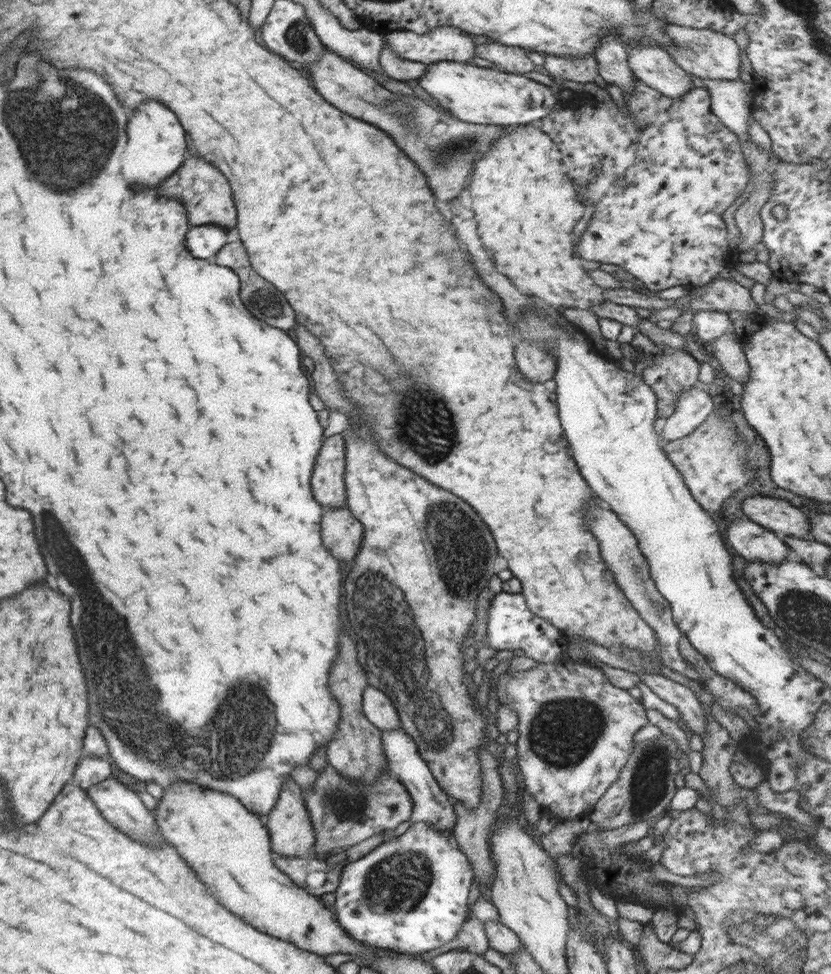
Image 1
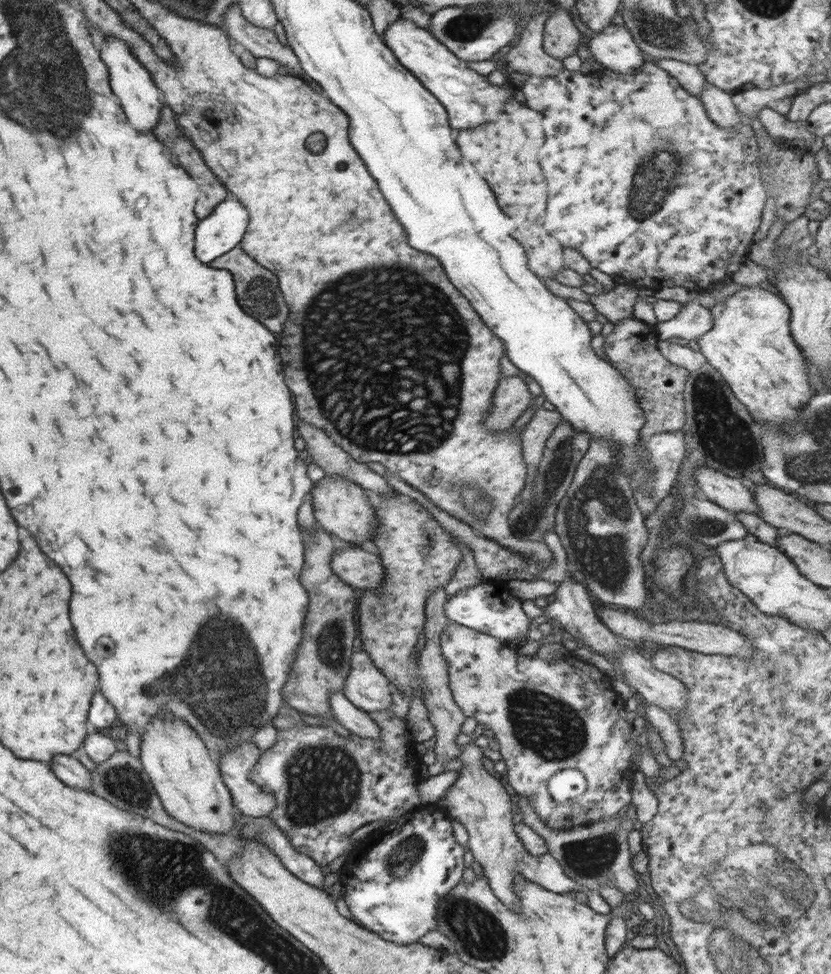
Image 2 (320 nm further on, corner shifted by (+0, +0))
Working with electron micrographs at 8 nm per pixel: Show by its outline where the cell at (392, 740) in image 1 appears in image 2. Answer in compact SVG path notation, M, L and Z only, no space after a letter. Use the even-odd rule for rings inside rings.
M334 691L329 698L333 718L346 730L363 739L377 739L379 726L370 718L368 712L354 706L340 691Z

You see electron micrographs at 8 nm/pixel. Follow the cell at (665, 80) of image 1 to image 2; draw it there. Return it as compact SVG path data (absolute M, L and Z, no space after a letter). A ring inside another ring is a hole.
M619 21L594 33L589 41L589 49L602 67L622 74L636 74L644 63L641 48L634 42L630 31Z

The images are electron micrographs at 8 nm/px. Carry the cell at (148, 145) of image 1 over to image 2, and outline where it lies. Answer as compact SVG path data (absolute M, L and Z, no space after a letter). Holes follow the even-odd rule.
M106 37L99 51L102 62L105 62L110 73L110 87L119 99L124 114L128 116L128 122L136 132L153 132L154 126L159 121L161 108L164 106L160 90L154 85L151 74L128 50L128 46L118 37Z

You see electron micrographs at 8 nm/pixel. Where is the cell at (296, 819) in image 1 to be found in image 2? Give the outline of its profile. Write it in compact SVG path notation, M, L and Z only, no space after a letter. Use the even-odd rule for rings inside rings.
M252 741L229 748L219 755L218 765L232 804L245 818L264 818L275 807L275 798L249 779L249 772L260 756Z

